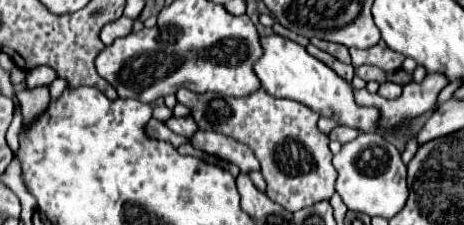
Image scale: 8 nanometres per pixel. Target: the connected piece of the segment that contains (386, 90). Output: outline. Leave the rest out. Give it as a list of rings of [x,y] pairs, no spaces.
[[[385,81],[385,83],[381,83],[379,85],[379,95],[381,97],[385,97],[385,99],[395,99],[395,97],[399,97],[401,95],[401,85],[397,85],[397,83],[391,83],[391,81]]]

